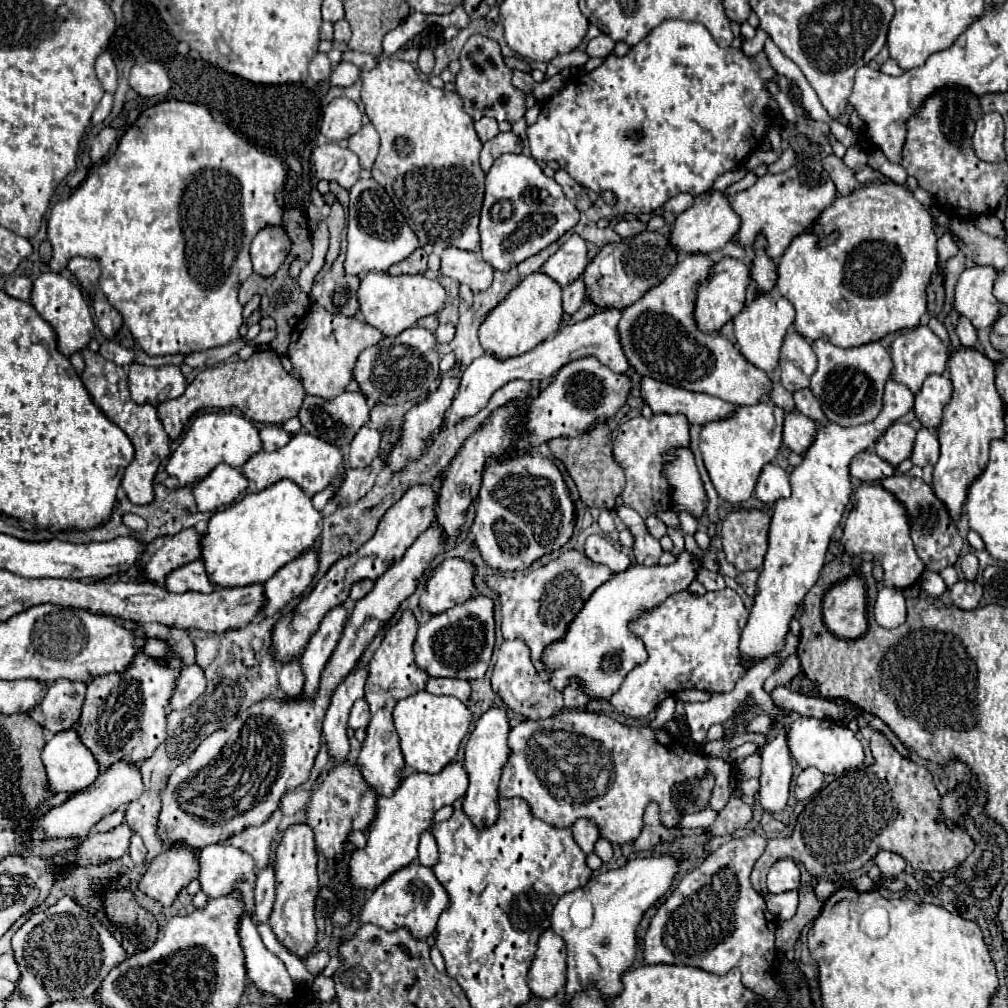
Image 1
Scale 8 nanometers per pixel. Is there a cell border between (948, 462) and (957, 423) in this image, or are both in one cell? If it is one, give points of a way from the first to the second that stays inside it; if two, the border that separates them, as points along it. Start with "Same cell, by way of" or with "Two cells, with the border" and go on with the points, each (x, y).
Same cell, by way of (950, 463), (960, 440)

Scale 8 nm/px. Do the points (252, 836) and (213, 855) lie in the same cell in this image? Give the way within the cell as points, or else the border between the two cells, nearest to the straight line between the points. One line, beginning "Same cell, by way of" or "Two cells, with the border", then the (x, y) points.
Two cells, with the border (225, 843), (247, 851), (255, 860), (256, 865)

